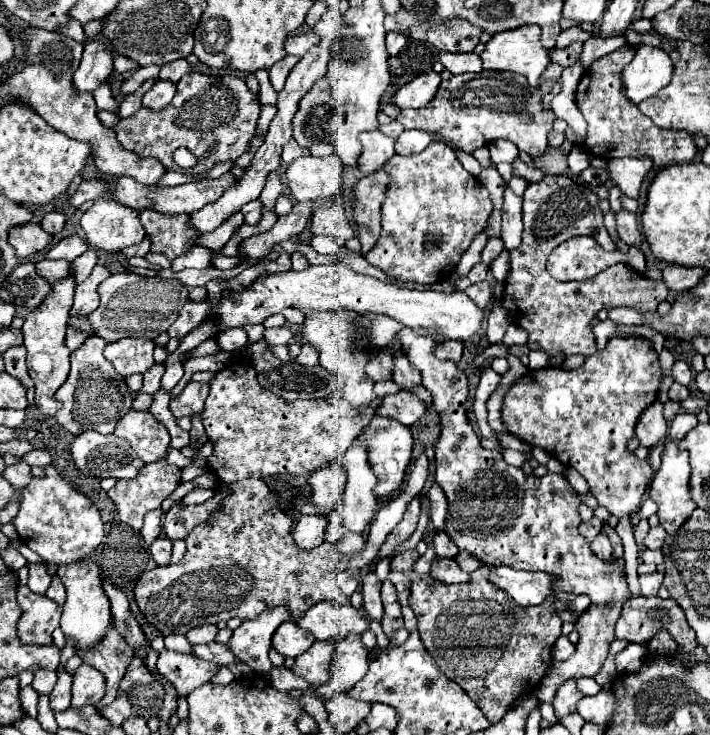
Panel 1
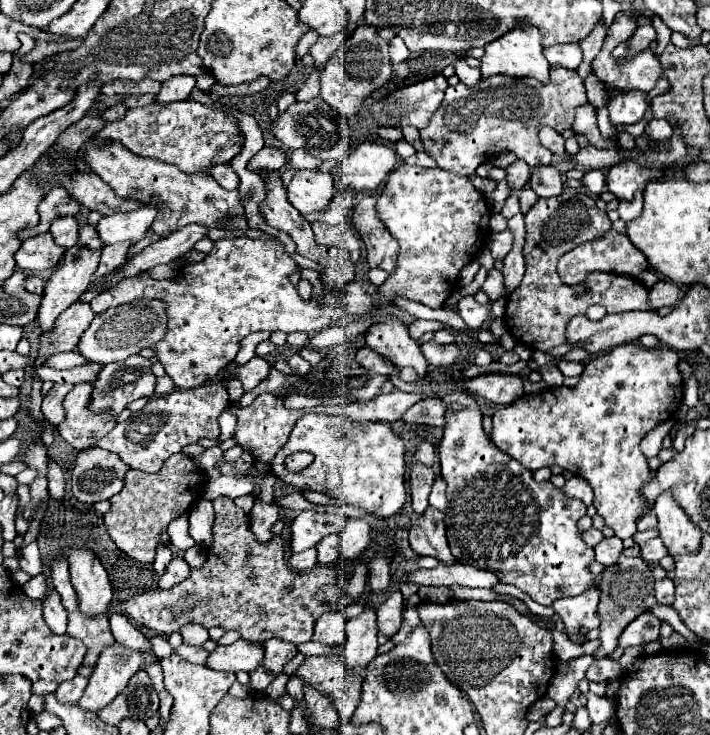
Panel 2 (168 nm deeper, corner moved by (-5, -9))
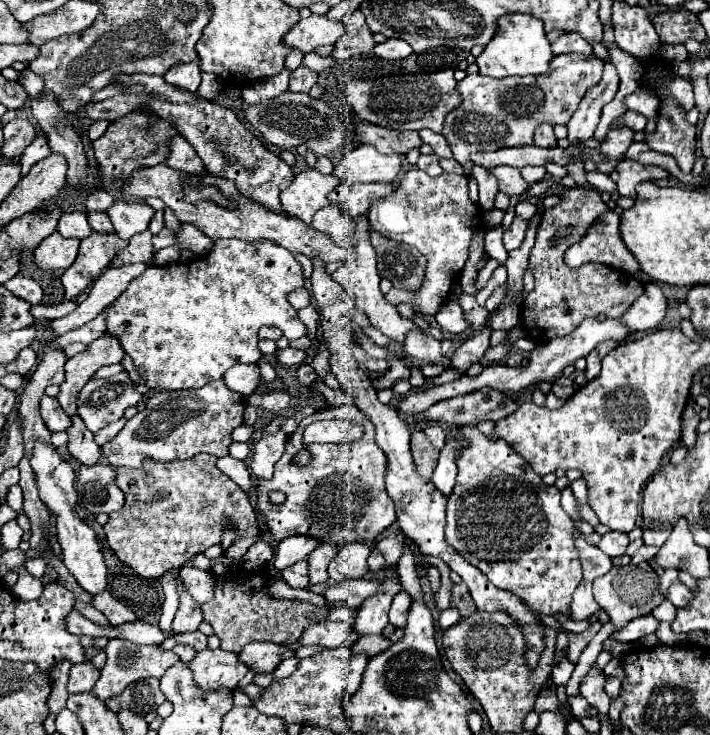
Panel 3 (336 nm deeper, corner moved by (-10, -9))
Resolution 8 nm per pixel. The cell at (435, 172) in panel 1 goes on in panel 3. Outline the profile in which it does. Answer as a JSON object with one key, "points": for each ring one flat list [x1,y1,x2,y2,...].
{"points":[[416,167,408,169,408,171,398,175,398,185,396,185,394,193,390,193,390,195,386,195,386,197,382,197,382,199,378,199,378,201,374,201,370,205,368,221,384,237,394,239,394,241,402,241,402,243,406,243,410,247,416,247,428,261,424,281,422,281,422,287,418,291,398,291,398,289,394,289,394,291,388,291,384,295,386,301,392,303,392,305,408,303,420,315,436,315,438,309,442,307,442,303,450,297,450,291,456,287,458,275,464,269,464,263,468,261,468,253,470,253,468,249,470,249,474,233,478,231,476,227,482,225,482,211,468,197,466,177,458,175,458,173,446,173,446,171,442,175,438,175,438,177,432,177,422,169,416,169]]}

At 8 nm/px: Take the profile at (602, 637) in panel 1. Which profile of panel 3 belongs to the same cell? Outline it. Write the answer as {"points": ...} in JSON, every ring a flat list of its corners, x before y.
{"points":[[644,561,638,565,632,565,632,563,630,565,614,565,610,569,610,573,594,579,594,599,610,615,610,623,614,625,614,633,618,633,632,619,642,617,644,613,652,613,652,609,664,601,664,595,660,591,660,577]]}

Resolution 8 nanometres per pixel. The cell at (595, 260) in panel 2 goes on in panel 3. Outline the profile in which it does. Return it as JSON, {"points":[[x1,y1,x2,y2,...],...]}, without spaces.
{"points":[[612,211,604,213,598,219,598,223,594,223,588,229,586,237,566,251,564,261,570,269,578,269,584,263,596,261,626,273,640,271,638,261,634,259,634,255,628,251,628,247,622,241,620,217]]}

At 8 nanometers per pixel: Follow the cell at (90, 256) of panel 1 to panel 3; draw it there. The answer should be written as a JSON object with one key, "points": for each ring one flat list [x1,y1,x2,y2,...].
{"points":[[144,231,128,241,128,247,122,249,110,263,110,267,126,265,126,263,150,263,154,257,154,247,152,247,152,233]]}

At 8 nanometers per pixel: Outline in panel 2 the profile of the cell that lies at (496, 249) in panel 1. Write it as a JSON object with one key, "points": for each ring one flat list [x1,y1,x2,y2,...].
{"points":[[505,229,501,233,493,233,489,239,489,249,491,249,495,261,503,261,505,255,511,251,511,247,513,247,513,233,509,229]]}

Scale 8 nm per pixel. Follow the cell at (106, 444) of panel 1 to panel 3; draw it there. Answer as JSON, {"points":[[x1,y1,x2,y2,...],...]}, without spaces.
{"points":[[96,463,94,467,80,465,76,491,80,503,90,513,112,513,122,509,124,495,114,483,116,469,108,463]]}

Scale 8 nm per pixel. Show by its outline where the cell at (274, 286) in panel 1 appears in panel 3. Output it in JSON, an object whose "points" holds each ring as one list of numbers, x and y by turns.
{"points":[[220,239,214,243,214,247,202,255,196,257,192,261,182,261,182,263,172,263,172,265,164,265,164,267,156,267,150,265,138,279,130,281,128,289,108,307,104,307,102,315,106,317,106,325,110,329,110,333,116,333,120,337,120,343,124,347,124,351,134,359,134,367,144,367,144,381,150,387,160,387,160,389,172,389,172,391,180,391,180,389,198,389,204,387,206,383,212,383,216,379,222,379,224,371,228,371,232,365,236,363,258,363,260,359,260,349,258,349,258,329,264,325,272,325,272,327,280,327,280,331,284,333,284,337,292,339,300,339,306,335,306,325,300,321,298,311,290,305,288,301,288,293,296,287,304,285,304,277,302,277,302,267,300,263,294,259,294,255,290,251,286,251,284,247,280,247,278,243,270,243,270,239,264,239,262,243,244,243,242,239]]}

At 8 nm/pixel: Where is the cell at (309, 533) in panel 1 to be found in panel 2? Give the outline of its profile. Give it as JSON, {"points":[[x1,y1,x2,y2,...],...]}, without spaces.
{"points":[[309,549,309,551,303,551,301,555,291,555,289,557,289,565,297,573,311,571,317,565,317,551,315,549]]}

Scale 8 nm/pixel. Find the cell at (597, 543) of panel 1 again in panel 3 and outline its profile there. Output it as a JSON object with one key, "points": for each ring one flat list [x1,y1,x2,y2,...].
{"points":[[608,531,606,535,602,535,602,541,598,543,598,547,608,555,608,557,620,557,626,553,628,547,628,535,620,533,620,531]]}

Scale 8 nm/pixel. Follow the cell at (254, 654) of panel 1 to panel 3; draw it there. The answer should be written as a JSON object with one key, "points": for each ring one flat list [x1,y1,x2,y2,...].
{"points":[[204,649,190,661,194,681,200,689,234,689,238,681,248,673,248,667,238,659,238,653,222,649]]}

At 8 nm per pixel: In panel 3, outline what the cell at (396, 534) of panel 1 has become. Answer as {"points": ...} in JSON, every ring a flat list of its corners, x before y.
{"points":[[414,431,412,433,412,457,416,463,416,471,424,481,432,479,434,473,434,463,438,463,438,451,430,445,430,441,426,439,426,435,422,431]]}

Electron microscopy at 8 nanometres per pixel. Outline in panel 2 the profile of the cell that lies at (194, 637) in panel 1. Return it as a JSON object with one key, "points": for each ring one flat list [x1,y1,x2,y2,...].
{"points":[[187,623,187,625,183,625,181,627,181,637,183,637,183,643,187,643,187,645,199,645,199,647,209,639,207,629,201,627,199,623]]}

